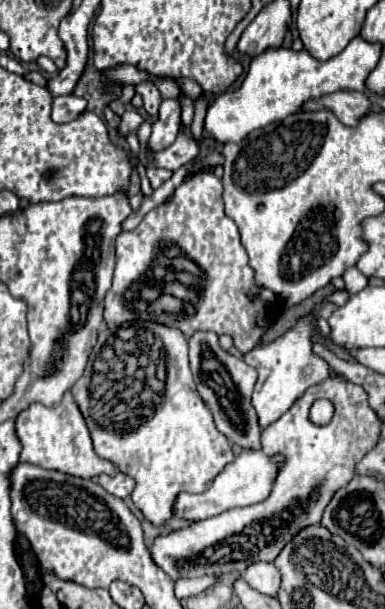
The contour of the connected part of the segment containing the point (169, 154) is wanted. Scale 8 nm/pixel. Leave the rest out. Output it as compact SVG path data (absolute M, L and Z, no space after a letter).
M181 123L180 133L174 143L160 153L148 153L148 161L150 161L150 167L164 167L164 169L176 171L182 165L190 163L198 155L198 151L200 147L190 135L186 135L184 125Z

